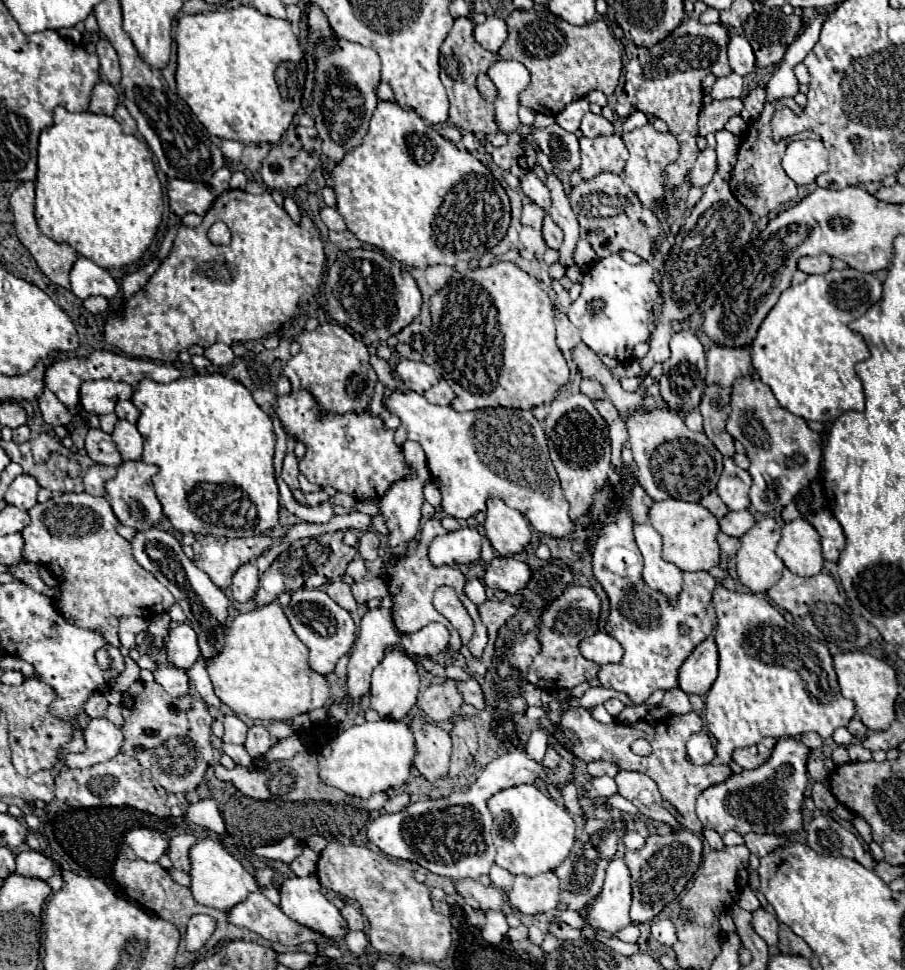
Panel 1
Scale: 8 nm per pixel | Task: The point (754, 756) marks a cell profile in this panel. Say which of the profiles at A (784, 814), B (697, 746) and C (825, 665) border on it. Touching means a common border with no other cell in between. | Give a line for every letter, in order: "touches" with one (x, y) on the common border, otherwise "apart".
A: touches (765, 761)
B: apart
C: touches (744, 747)

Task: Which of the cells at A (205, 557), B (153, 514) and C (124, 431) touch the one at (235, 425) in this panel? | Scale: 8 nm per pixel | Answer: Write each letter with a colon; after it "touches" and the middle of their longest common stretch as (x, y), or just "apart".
A: touches (231, 537)
B: touches (153, 487)
C: touches (143, 440)

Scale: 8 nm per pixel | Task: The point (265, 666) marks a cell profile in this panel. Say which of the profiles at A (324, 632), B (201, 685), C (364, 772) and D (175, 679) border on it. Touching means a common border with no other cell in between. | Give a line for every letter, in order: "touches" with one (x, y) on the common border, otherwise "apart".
A: touches (302, 643)
B: touches (212, 684)
C: apart
D: apart

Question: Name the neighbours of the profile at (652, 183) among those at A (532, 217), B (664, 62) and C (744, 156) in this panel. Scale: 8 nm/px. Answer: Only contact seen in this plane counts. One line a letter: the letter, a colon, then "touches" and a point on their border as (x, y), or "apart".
A: apart
B: touches (673, 161)
C: apart

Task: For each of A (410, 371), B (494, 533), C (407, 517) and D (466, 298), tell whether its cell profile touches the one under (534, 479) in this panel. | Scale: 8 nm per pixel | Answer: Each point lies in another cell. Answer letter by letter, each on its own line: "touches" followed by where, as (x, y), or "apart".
A: touches (415, 391)
B: touches (508, 505)
C: touches (424, 455)
D: touches (489, 406)

